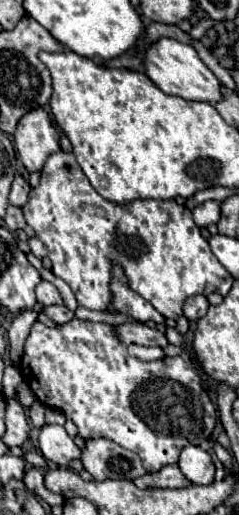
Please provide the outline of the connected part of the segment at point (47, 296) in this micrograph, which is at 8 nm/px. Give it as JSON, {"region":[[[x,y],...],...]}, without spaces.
{"region":[[[41,281],[37,287],[35,287],[35,293],[37,293],[37,303],[41,307],[49,307],[49,305],[61,305],[61,295],[57,291],[57,287],[49,281]]]}

